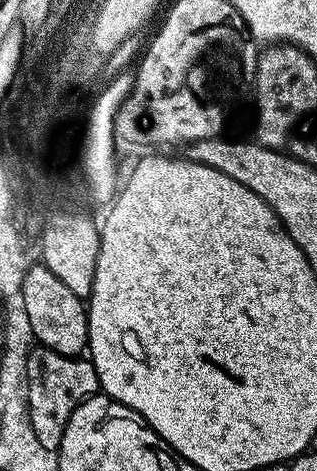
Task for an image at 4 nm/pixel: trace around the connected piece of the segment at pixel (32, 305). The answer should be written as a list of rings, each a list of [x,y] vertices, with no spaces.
[[[42,263],[30,264],[22,281],[22,293],[24,306],[27,307],[27,316],[31,321],[33,340],[38,346],[51,351],[59,351],[59,355],[67,355],[68,357],[80,357],[86,352],[89,344],[89,314],[86,302],[77,297],[75,292],[71,291],[53,271]]]

